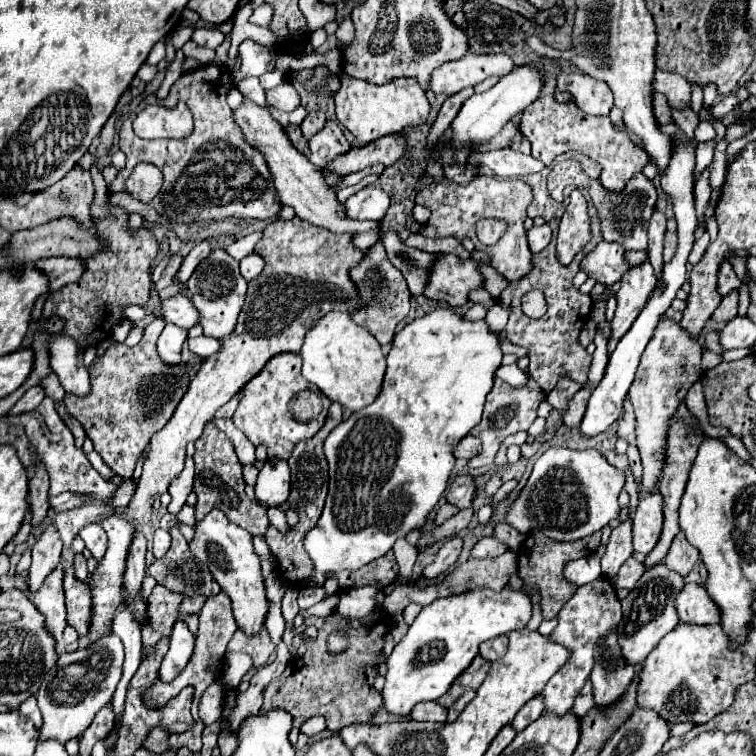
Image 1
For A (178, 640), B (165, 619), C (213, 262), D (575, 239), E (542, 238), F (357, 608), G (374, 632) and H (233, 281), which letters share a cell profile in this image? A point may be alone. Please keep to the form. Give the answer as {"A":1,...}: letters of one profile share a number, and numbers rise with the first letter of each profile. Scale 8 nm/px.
{"A":1,"B":2,"C":3,"D":4,"E":5,"F":6,"G":7,"H":3}

